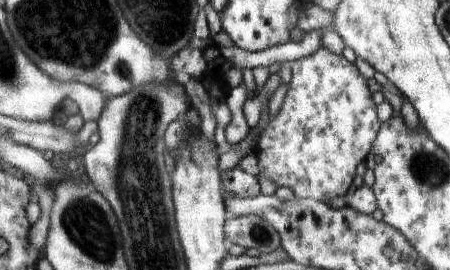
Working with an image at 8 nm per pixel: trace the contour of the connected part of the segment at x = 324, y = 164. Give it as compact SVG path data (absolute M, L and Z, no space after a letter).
M321 47L307 58L290 63L291 82L277 116L269 122L255 146L261 176L273 184L291 188L296 198L313 198L330 204L333 198L344 196L355 178L355 170L372 150L375 134L379 130L379 118L367 80L359 74L355 63L349 64L343 55L337 56Z

